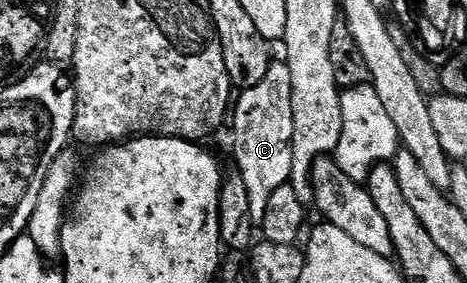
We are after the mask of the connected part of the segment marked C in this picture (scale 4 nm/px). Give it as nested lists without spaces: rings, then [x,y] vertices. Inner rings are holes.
[[[273,60],[257,86],[243,90],[235,98],[230,113],[232,137],[236,140],[236,165],[240,177],[246,183],[250,199],[250,215],[260,223],[269,205],[270,195],[278,187],[292,180],[292,140],[294,139],[294,103],[290,67],[287,60]]]

